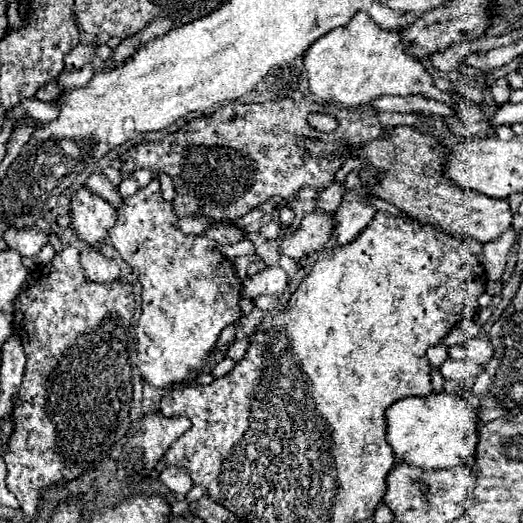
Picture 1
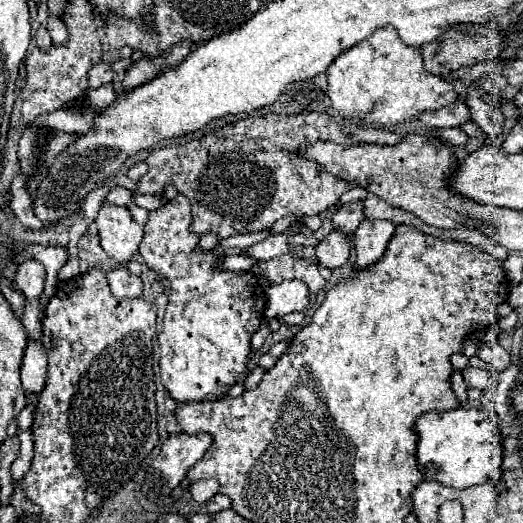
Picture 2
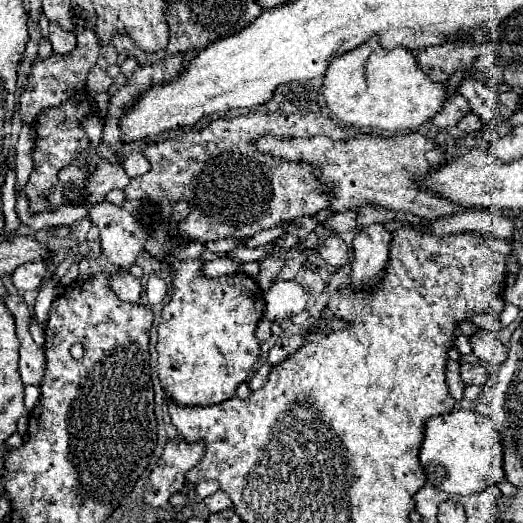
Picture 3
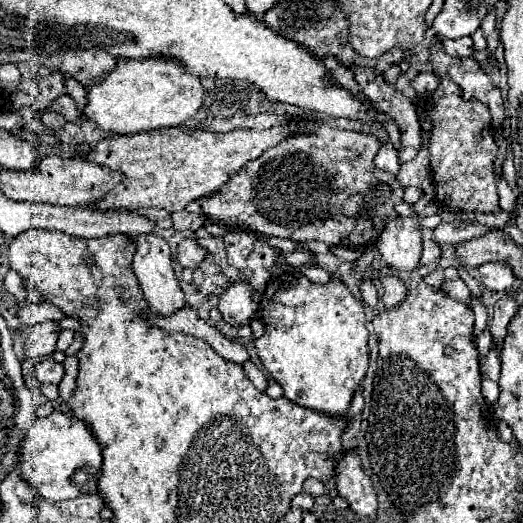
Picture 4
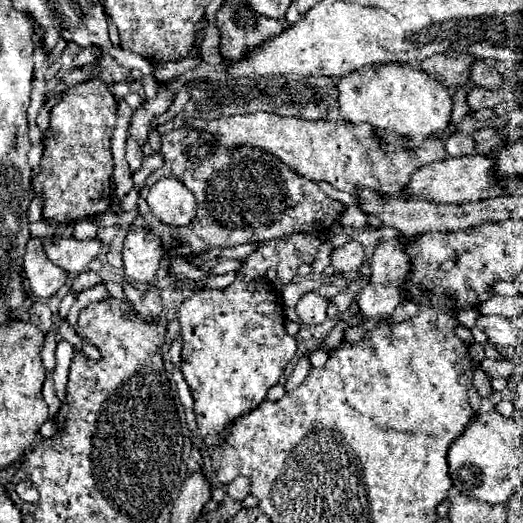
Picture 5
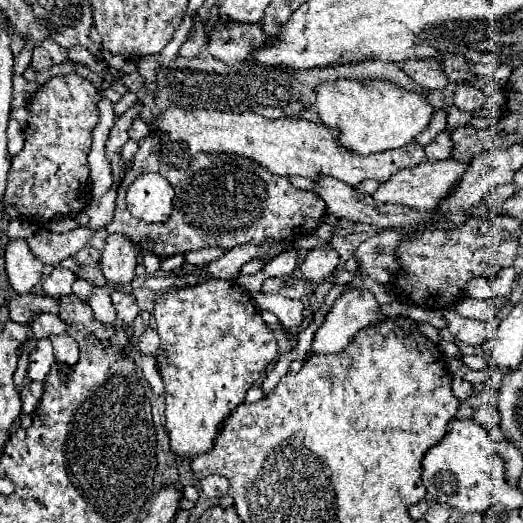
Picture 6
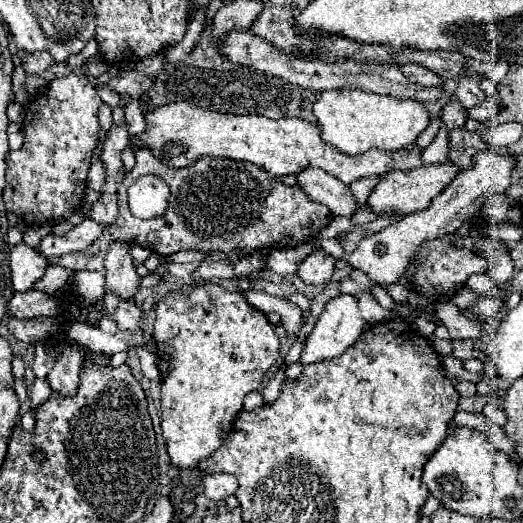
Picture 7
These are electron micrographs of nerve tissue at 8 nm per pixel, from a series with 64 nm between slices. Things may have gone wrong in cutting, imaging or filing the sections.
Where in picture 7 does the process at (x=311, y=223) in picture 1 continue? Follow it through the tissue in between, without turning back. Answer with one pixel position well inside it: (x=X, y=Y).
(x=318, y=268)

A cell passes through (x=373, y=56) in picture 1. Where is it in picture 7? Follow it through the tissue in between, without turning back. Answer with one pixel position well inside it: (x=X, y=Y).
(x=355, y=121)

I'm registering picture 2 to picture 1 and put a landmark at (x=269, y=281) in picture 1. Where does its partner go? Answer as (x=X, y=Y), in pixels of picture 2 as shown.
(x=293, y=293)

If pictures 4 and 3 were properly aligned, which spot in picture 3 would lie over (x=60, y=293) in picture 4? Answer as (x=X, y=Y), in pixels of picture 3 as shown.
(x=462, y=293)

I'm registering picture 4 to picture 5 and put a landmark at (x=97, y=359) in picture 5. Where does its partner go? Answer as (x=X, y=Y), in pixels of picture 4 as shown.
(x=449, y=355)

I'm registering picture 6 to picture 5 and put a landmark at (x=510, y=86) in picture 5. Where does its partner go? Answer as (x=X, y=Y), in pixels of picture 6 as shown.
(x=491, y=90)

